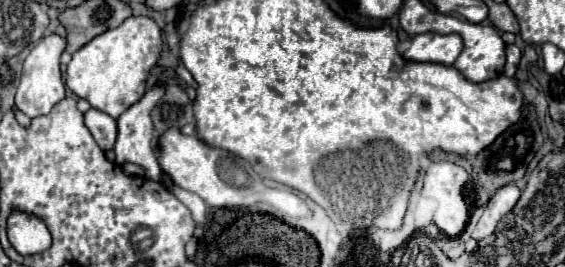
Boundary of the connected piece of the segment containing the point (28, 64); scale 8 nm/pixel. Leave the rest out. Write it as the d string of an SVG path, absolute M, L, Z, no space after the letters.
M50 34L42 38L32 52L24 60L24 72L20 78L20 86L16 90L16 108L22 110L28 118L36 118L42 114L48 114L60 100L64 100L64 82L60 72L60 54L66 50L66 38L58 34Z

